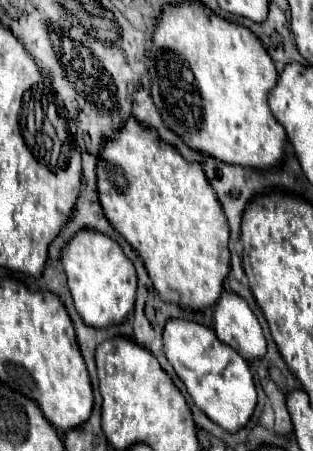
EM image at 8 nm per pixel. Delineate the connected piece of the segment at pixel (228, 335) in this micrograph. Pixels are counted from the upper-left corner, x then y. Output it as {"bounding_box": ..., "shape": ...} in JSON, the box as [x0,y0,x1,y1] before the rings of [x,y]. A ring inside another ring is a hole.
{"bounding_box":[214,290,266,360],"shape":[[[224,290],[214,304],[214,330],[224,344],[246,360],[256,360],[266,352],[266,340],[258,318],[248,308],[246,300],[232,290]]]}

